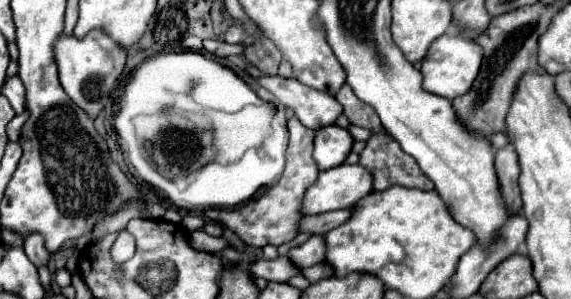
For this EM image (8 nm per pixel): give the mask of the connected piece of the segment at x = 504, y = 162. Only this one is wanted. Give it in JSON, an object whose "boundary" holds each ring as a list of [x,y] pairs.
{"boundary":[[[508,142],[504,148],[496,150],[496,172],[502,184],[504,200],[510,206],[510,210],[520,212],[522,208],[522,198],[520,198],[520,188],[518,188],[518,176],[520,176],[520,164],[518,164],[518,154],[514,152],[514,144]]]}

